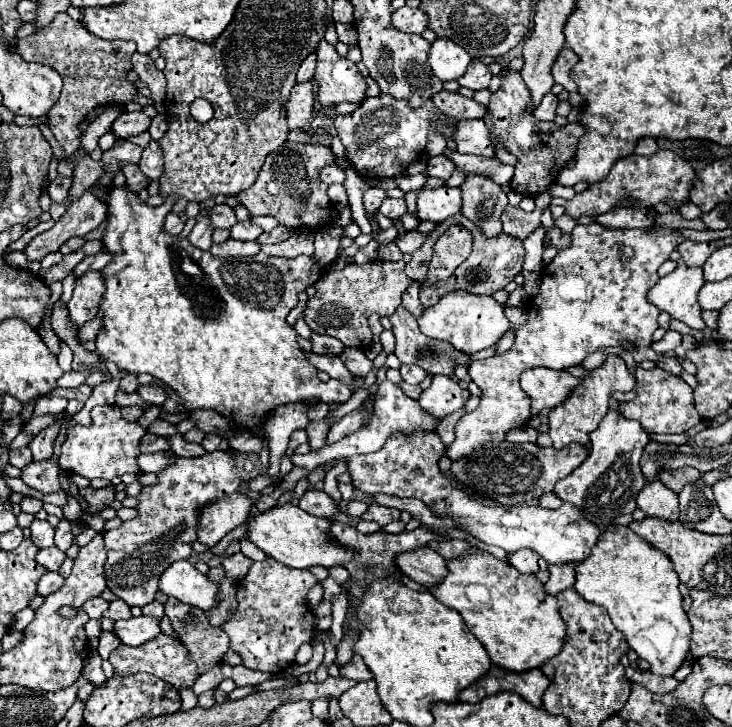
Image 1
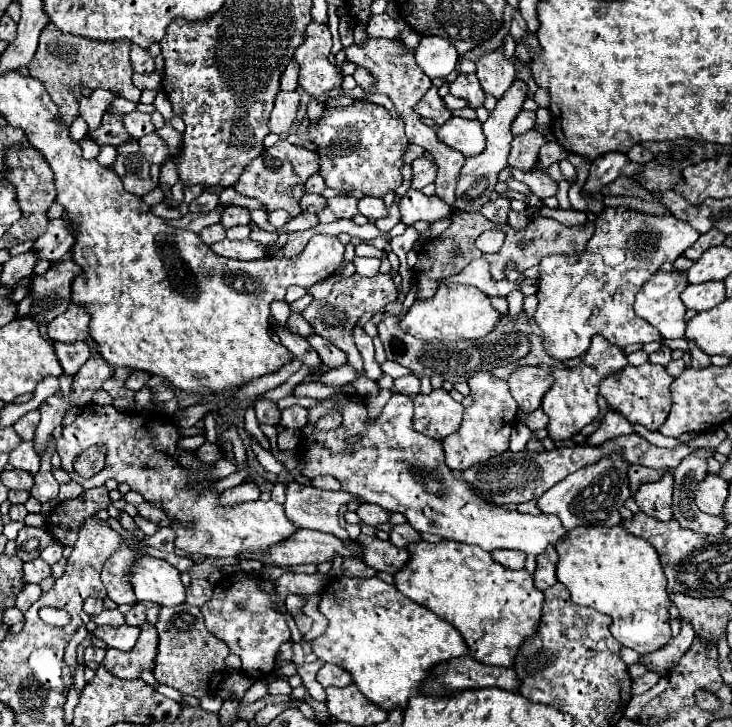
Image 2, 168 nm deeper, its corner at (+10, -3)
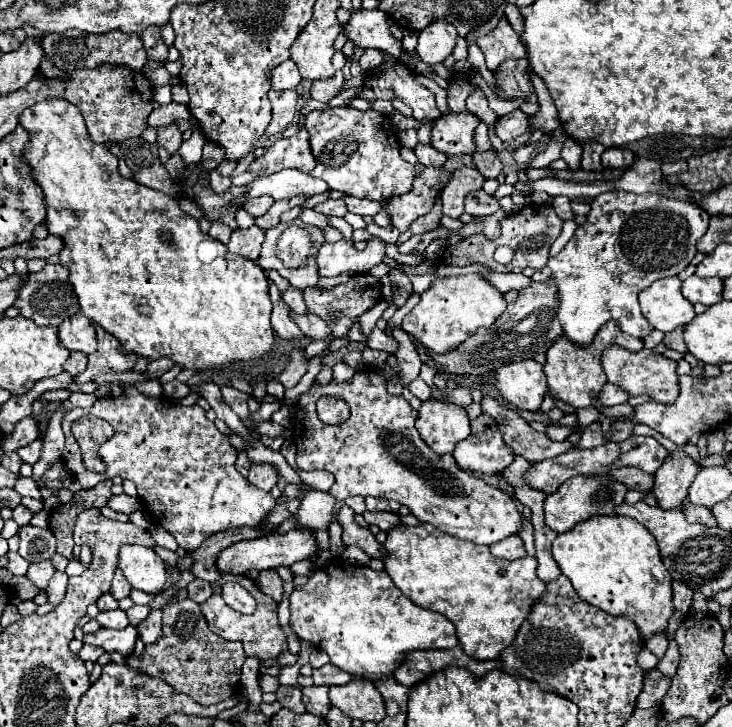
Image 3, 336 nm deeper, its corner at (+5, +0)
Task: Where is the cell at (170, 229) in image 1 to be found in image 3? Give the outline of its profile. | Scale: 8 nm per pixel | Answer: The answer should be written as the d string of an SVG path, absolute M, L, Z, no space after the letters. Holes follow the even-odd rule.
M282 170L270 176L262 176L248 184L248 198L258 198L264 194L270 194L274 200L290 200L294 196L312 198L316 194L324 194L328 190L328 184L324 180L318 180L306 172L298 170Z

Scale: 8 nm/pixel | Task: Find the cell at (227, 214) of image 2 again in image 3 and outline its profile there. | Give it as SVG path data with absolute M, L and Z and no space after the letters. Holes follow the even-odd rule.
M260 196L258 200L248 200L244 204L244 210L250 212L252 216L262 216L262 214L266 214L270 210L272 204L274 204L274 198L272 196Z

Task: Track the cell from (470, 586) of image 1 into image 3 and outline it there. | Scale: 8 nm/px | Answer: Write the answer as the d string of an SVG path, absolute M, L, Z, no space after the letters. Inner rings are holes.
M432 524L418 526L394 526L388 532L384 542L386 556L382 558L384 570L392 578L392 582L418 606L440 612L454 626L464 652L474 660L494 660L500 652L512 644L522 620L530 612L530 606L544 592L544 582L536 576L536 558L524 556L514 562L494 558L488 548L480 544L470 544L468 540L458 540L454 536L446 536L438 532Z

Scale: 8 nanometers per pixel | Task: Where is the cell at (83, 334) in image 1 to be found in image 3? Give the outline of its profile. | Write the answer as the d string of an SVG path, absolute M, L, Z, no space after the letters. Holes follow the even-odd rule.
M70 352L70 358L66 360L64 370L66 370L70 376L76 376L78 372L82 372L82 370L86 368L86 362L88 362L86 354L82 354L82 352Z

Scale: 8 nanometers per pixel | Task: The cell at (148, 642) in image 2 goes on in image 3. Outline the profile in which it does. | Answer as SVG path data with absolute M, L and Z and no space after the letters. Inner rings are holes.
M152 610L148 618L138 624L138 634L144 640L144 644L154 644L160 638L162 630L162 610Z

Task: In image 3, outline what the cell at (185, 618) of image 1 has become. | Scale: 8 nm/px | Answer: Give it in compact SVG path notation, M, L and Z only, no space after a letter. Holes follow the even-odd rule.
M188 598L166 604L162 612L162 636L154 644L148 644L140 656L126 656L126 664L168 682L174 690L188 694L202 706L218 704L230 698L240 688L240 670L246 660L242 644L226 642L214 634L208 628L200 606Z

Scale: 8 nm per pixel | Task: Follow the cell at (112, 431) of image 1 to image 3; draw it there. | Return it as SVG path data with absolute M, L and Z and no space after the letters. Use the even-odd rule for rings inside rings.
M128 386L122 396L96 400L90 408L68 410L62 418L62 430L66 434L62 460L84 490L114 476L132 480L138 488L138 498L146 502L150 520L168 530L186 552L194 552L200 542L216 532L240 526L256 528L276 504L270 492L250 486L236 472L236 448L218 432L198 404L182 406L180 402L146 396ZM84 414L98 416L114 428L113 439L105 443L105 450L99 450L100 458L106 461L106 474L88 470L82 464L80 446L70 432L72 422Z

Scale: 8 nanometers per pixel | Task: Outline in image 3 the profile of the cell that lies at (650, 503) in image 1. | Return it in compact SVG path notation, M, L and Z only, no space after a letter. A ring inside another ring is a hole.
M684 450L670 452L664 464L654 474L652 492L658 498L660 508L678 508L688 496L688 486L700 472L700 464L692 460Z

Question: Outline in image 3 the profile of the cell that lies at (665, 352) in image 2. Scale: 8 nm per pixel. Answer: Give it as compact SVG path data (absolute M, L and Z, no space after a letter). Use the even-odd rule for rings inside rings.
M676 328L674 332L668 332L668 334L664 334L664 344L668 346L668 348L674 348L674 350L678 350L678 352L686 352L686 344L684 344L684 338L682 338L682 328Z

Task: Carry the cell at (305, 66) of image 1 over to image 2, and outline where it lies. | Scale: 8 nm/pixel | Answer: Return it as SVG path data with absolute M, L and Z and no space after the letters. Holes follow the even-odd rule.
M293 59L289 65L287 65L287 69L283 71L283 75L281 75L281 89L283 91L293 91L293 89L297 89L299 87L299 67L297 67L297 61Z

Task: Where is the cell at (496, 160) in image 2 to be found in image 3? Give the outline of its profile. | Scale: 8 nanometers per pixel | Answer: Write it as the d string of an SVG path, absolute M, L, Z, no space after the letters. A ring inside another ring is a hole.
M494 150L474 154L474 162L476 162L476 166L484 178L496 178L502 172L502 162Z

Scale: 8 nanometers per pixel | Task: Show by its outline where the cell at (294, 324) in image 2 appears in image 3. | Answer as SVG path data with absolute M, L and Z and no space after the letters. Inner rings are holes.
M288 284L288 288L282 292L282 300L294 310L294 312L308 312L302 300L302 290L298 290L296 286Z

